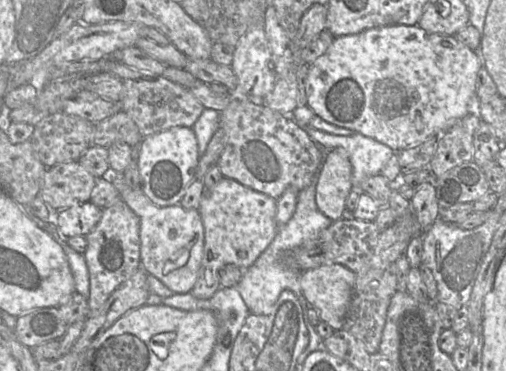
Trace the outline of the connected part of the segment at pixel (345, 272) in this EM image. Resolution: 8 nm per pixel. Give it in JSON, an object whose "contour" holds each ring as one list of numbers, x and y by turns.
{"contour":[[341,264,323,265,300,275,304,296,334,331,343,327,355,280,356,273]]}

